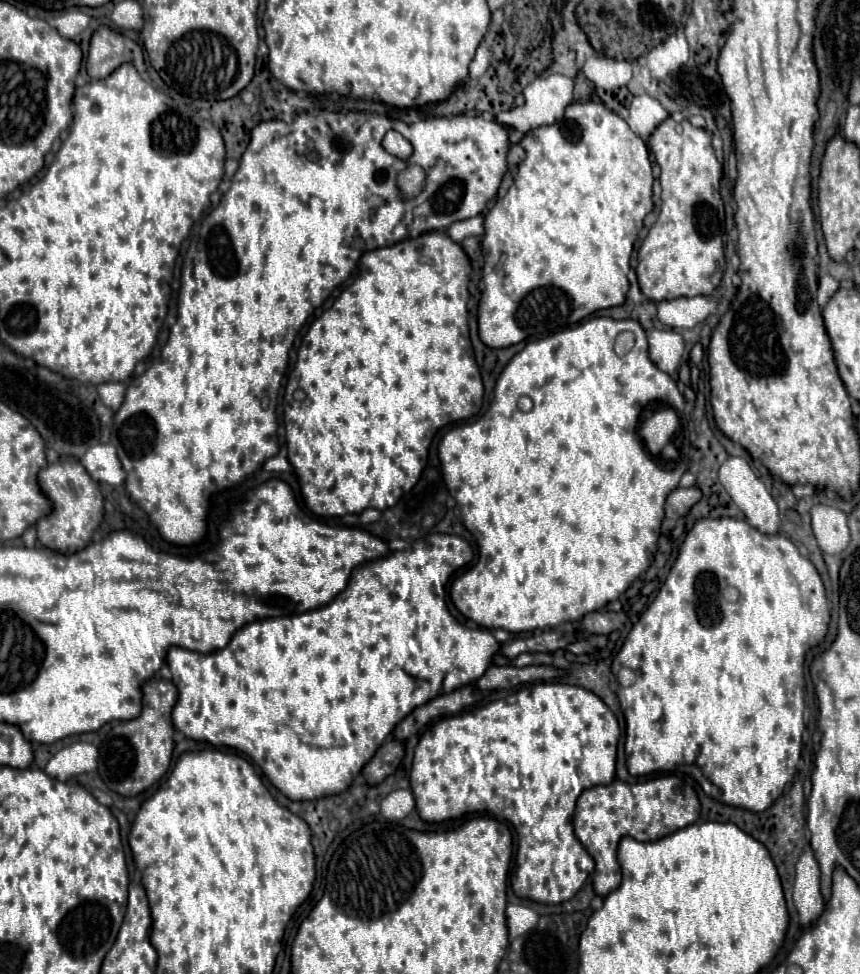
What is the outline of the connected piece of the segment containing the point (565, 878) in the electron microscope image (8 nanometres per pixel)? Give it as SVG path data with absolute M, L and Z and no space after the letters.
M560 682L524 686L509 700L497 700L483 708L443 718L421 736L411 768L411 790L417 812L429 824L484 812L511 822L519 834L517 876L510 880L513 892L519 898L543 904L567 902L583 886L591 868L595 868L589 852L573 836L571 818L575 802L585 788L613 782L617 742L617 718L593 692Z

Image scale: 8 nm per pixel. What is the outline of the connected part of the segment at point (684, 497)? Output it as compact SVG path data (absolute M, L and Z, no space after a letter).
M693 486L693 488L675 488L667 496L663 532L669 532L677 524L677 520L681 516L685 516L699 500L701 500L701 490L697 486Z

